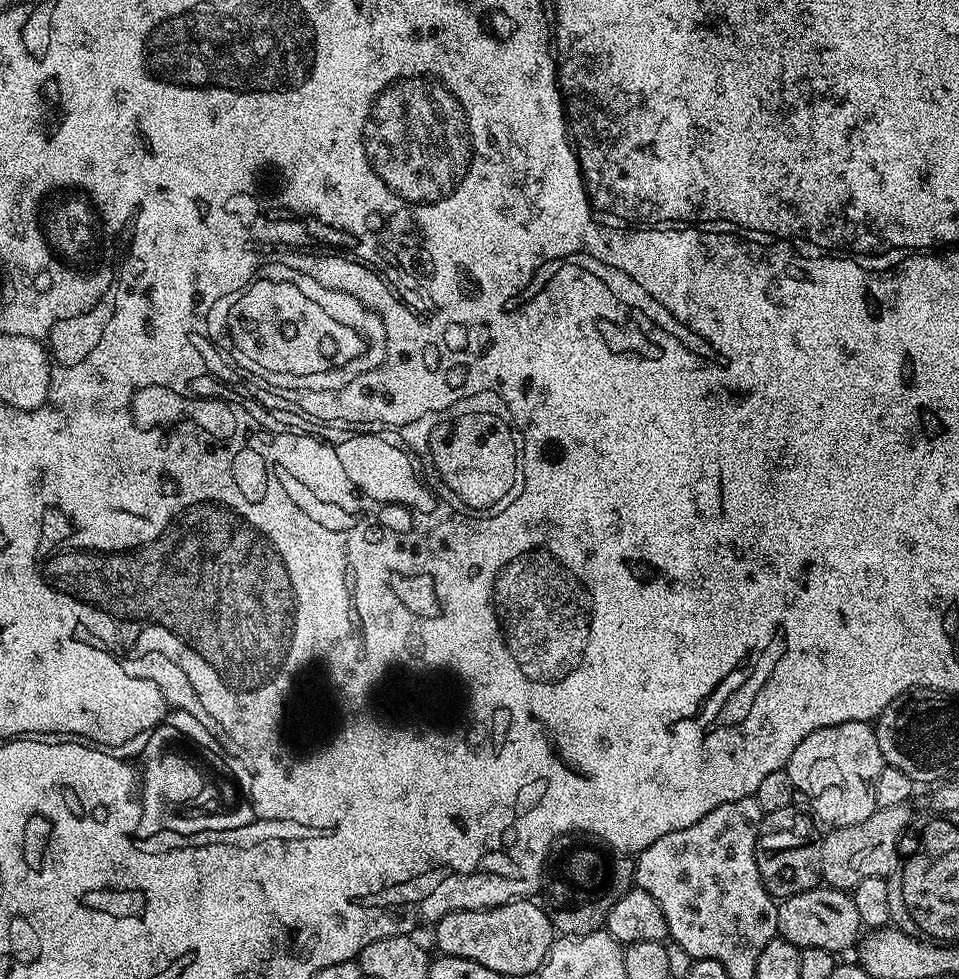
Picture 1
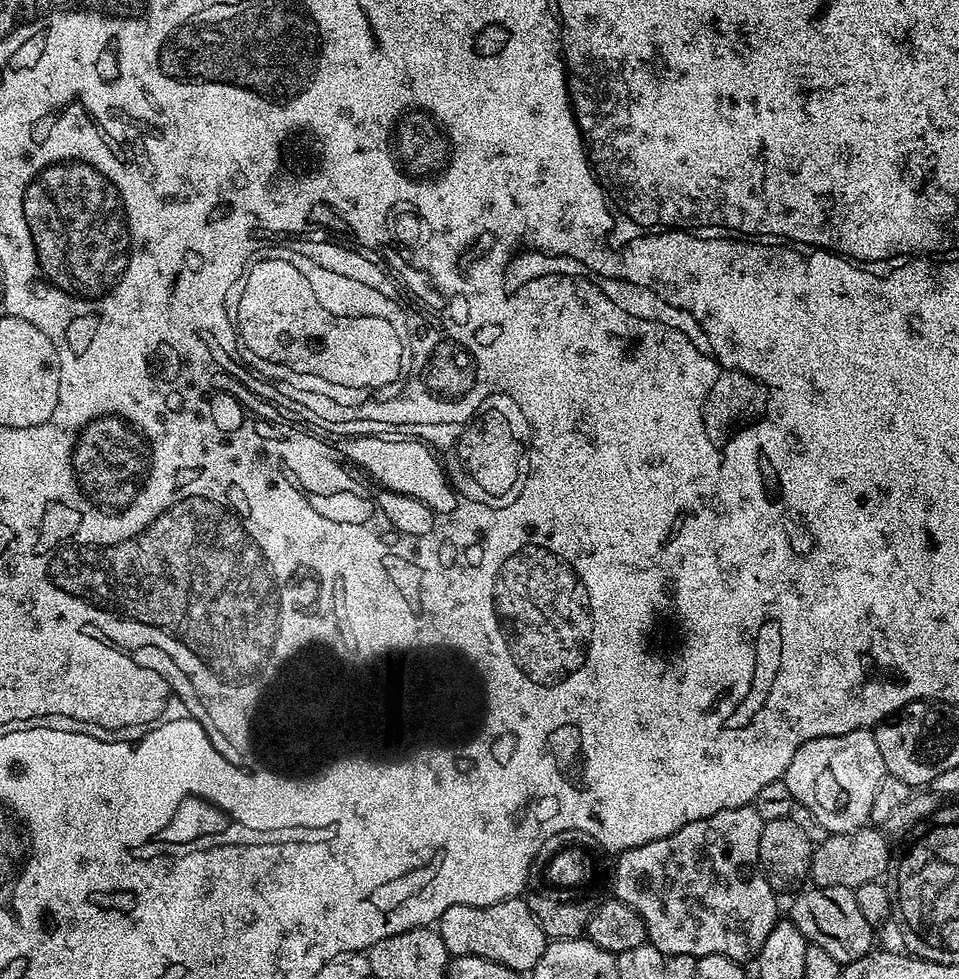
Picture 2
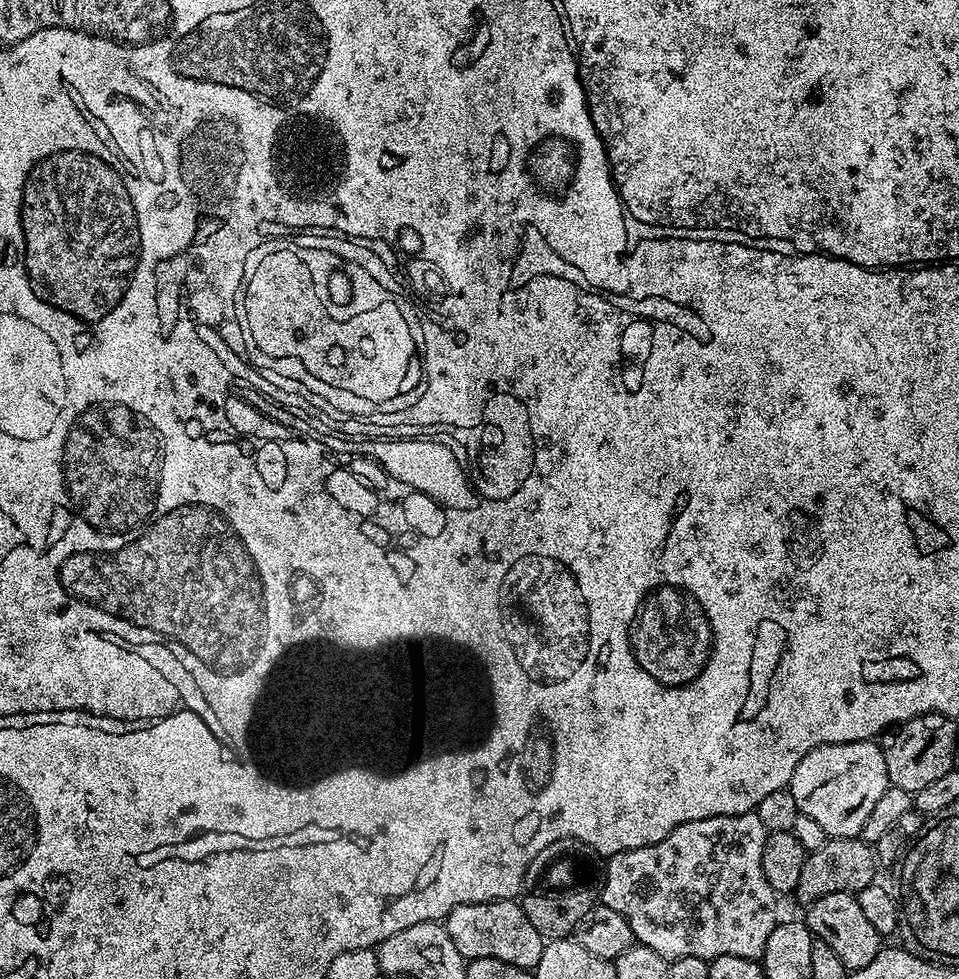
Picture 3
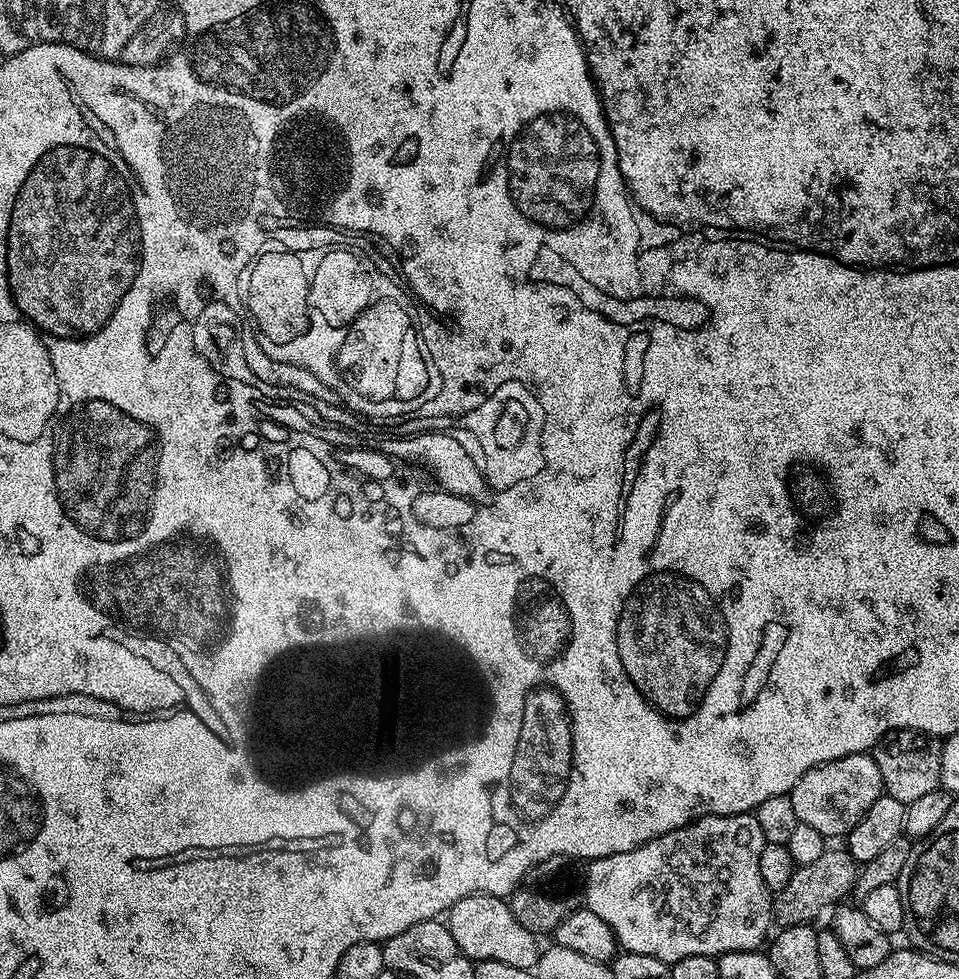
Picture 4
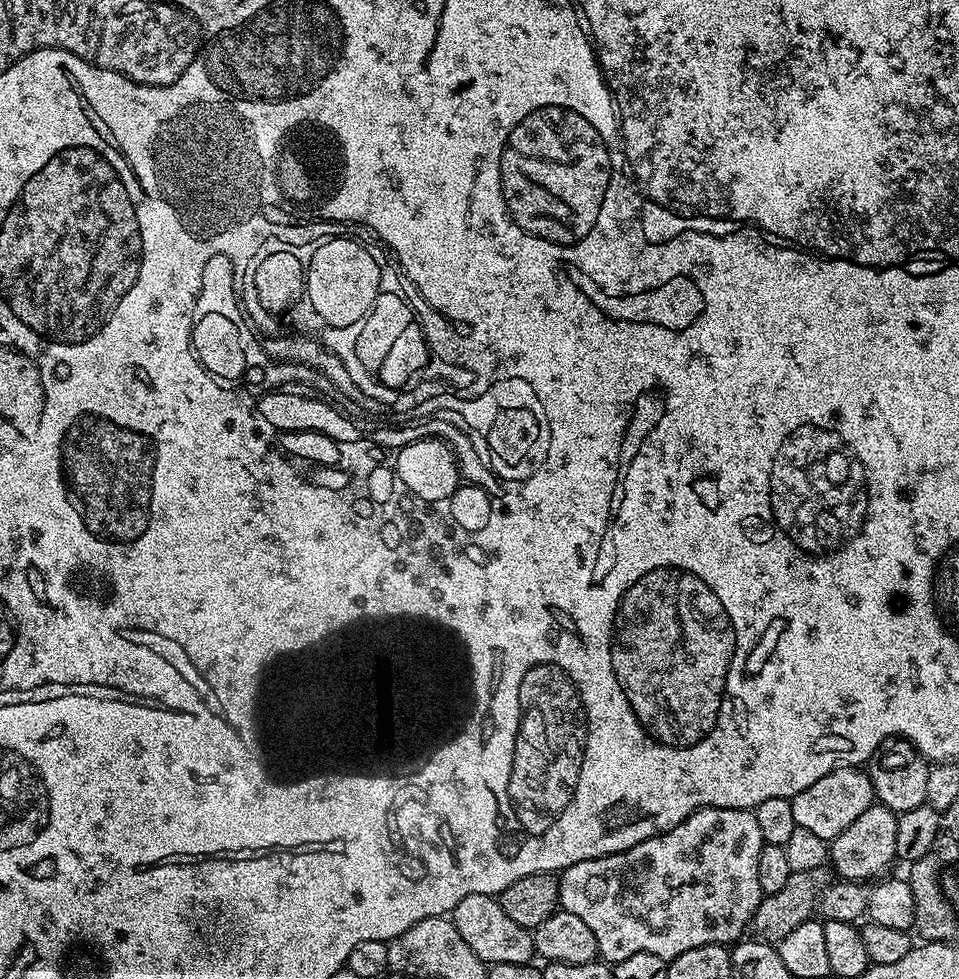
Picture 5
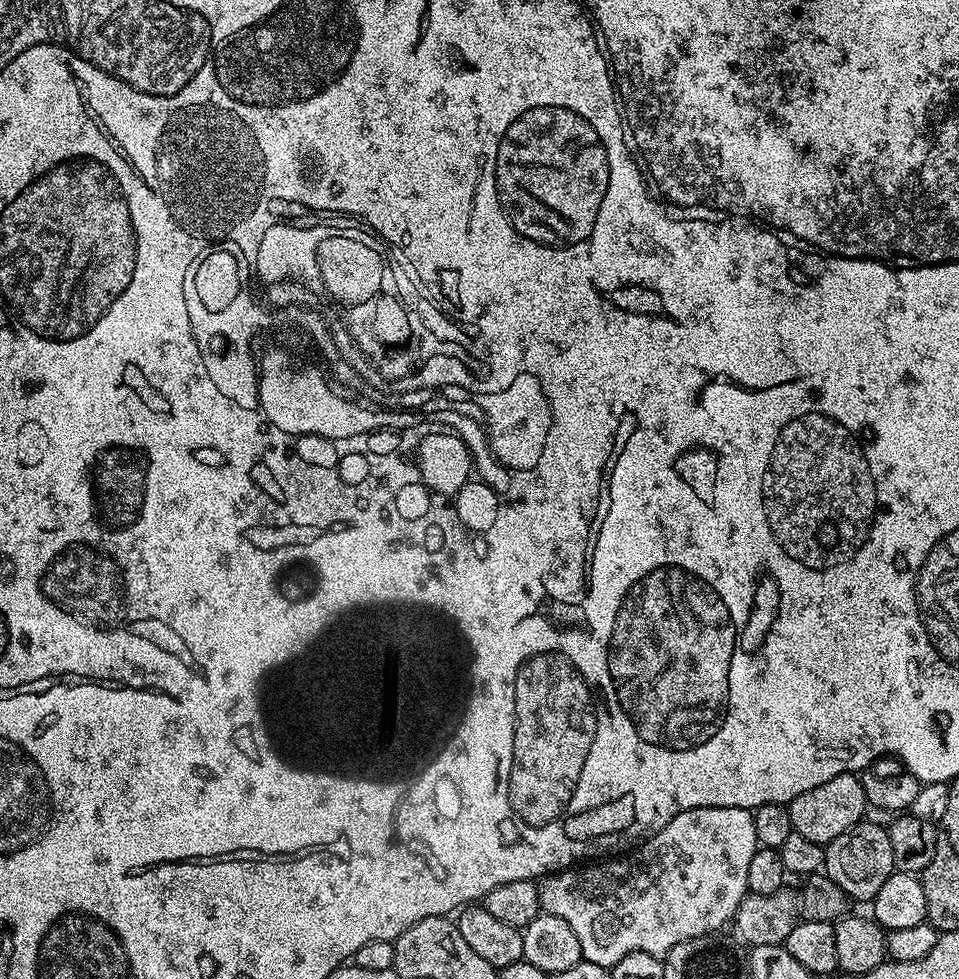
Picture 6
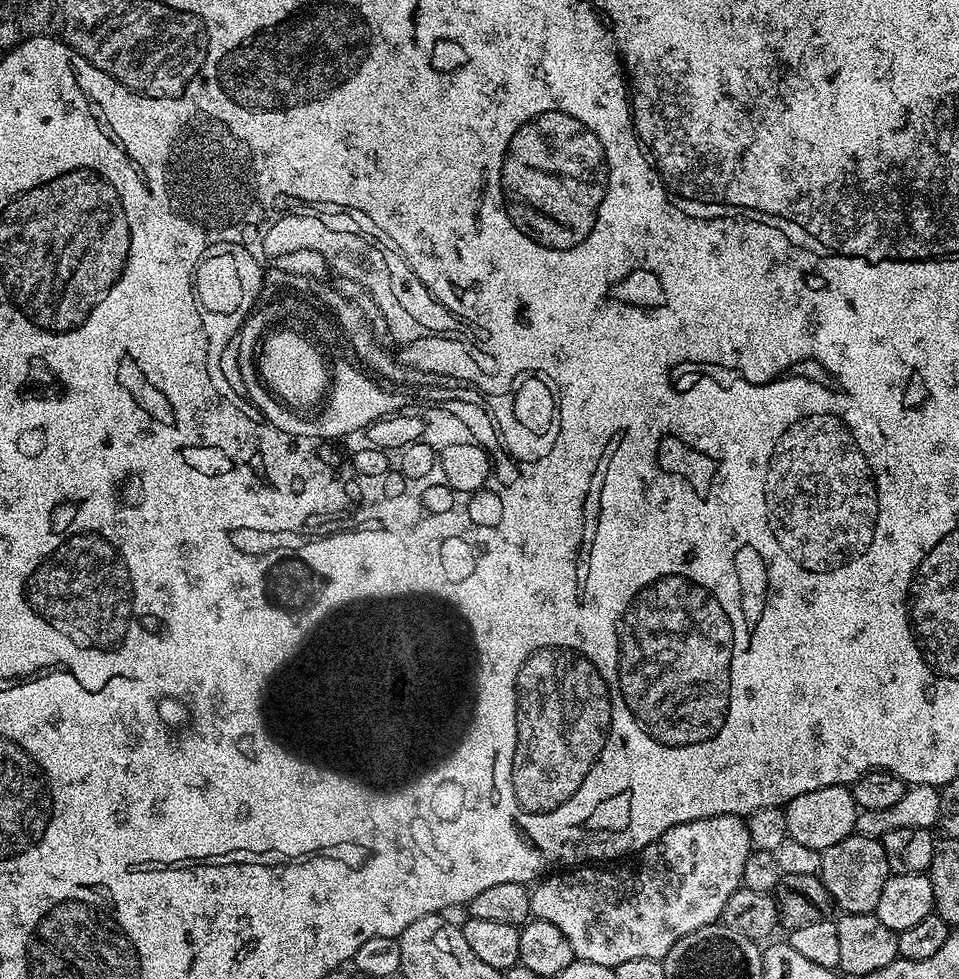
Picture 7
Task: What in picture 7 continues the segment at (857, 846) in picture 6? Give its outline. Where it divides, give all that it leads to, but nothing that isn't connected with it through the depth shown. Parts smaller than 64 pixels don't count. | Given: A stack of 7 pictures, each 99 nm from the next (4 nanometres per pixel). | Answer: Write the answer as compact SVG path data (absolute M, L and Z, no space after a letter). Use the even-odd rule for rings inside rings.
M853 834L842 838L842 842L834 842L834 846L820 853L818 875L841 913L875 913L882 886L886 886L890 875L884 845L875 836Z

